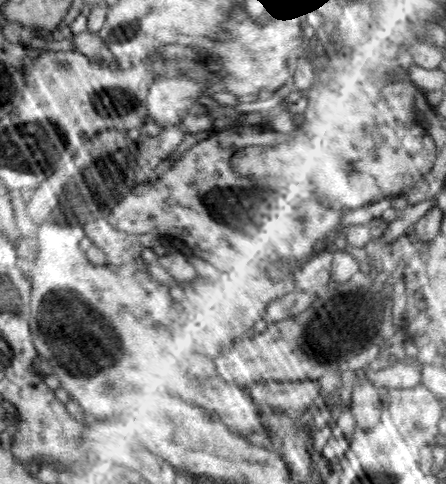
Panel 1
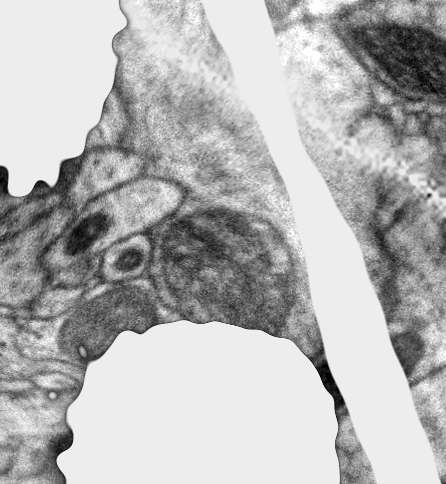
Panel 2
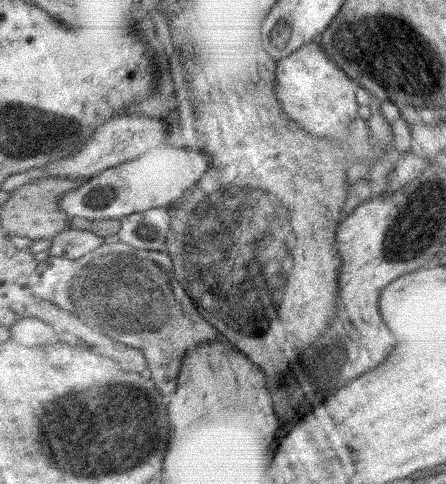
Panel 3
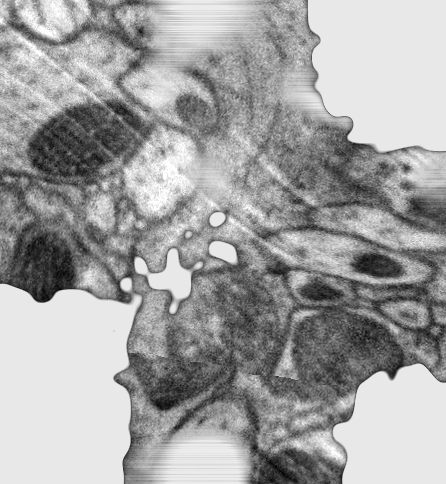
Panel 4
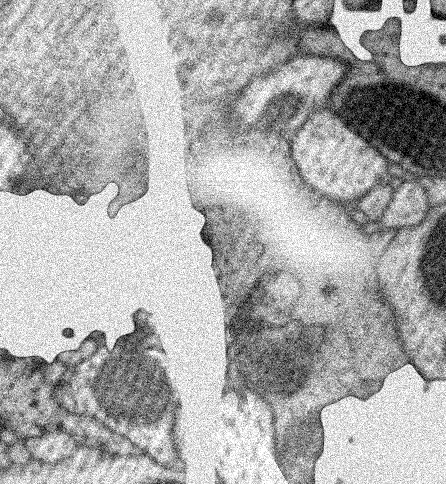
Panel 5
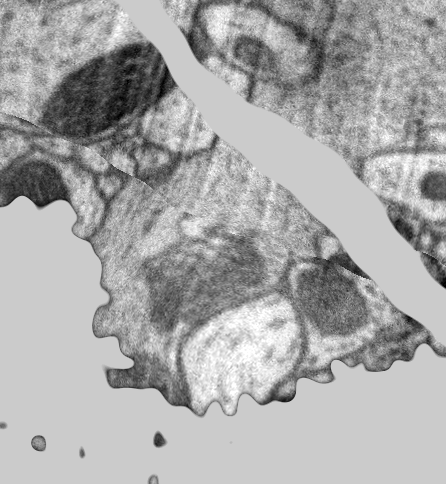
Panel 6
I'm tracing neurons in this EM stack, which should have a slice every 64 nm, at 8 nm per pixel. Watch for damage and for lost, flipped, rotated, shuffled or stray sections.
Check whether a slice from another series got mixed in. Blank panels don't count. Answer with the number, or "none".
1

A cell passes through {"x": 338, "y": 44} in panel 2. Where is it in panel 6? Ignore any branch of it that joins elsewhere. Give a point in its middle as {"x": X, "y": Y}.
{"x": 188, "y": 118}

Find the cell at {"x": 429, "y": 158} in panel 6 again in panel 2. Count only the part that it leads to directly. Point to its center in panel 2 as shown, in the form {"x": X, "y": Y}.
{"x": 140, "y": 206}

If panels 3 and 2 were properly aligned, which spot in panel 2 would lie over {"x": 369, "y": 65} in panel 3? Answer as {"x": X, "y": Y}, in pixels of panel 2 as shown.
{"x": 394, "y": 69}

